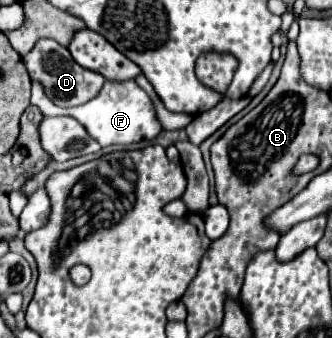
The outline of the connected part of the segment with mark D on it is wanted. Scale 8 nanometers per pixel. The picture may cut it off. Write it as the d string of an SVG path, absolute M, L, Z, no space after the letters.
M39 39L39 43L23 57L23 63L31 75L33 81L39 81L45 89L45 95L59 107L75 107L83 105L89 99L93 99L99 93L99 87L103 87L105 77L81 67L69 53L67 47L55 43L53 39Z

